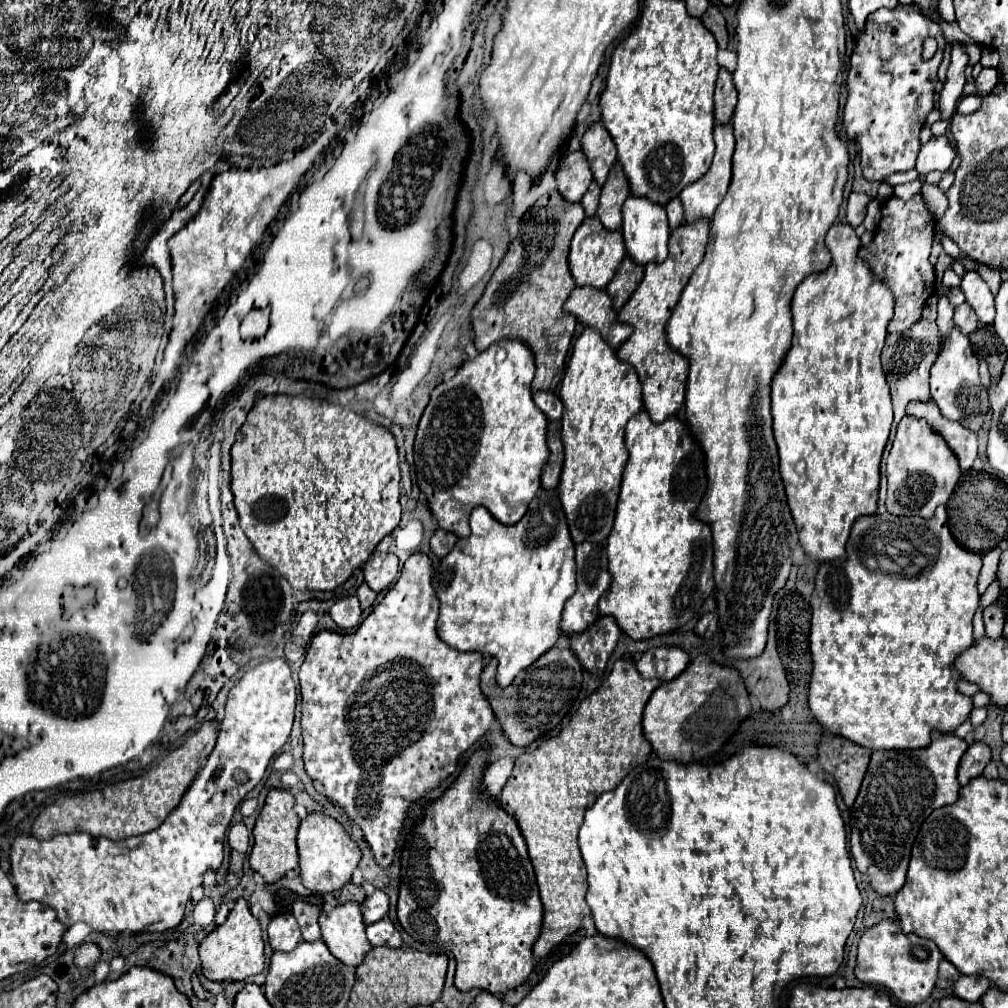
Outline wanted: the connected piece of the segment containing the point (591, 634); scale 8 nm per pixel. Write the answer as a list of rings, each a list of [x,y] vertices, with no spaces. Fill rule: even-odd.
[[[599,617],[587,631],[571,635],[571,651],[591,673],[601,673],[617,645],[621,629],[613,617]]]

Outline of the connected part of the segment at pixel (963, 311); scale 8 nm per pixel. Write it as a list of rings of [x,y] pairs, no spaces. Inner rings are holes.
[[[963,303],[955,309],[955,325],[959,325],[965,335],[969,335],[977,329],[977,315],[967,303]]]

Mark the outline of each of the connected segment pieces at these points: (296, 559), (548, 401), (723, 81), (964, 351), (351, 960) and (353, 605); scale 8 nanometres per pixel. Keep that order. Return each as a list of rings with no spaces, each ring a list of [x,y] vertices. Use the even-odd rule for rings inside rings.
[[[267,395],[261,397],[253,409],[247,415],[245,425],[237,433],[237,441],[231,449],[231,491],[235,495],[235,509],[239,513],[241,529],[245,531],[247,539],[253,543],[257,555],[267,561],[283,579],[291,583],[291,587],[301,591],[333,591],[339,585],[343,585],[353,569],[365,565],[365,561],[371,557],[379,541],[389,535],[401,521],[401,473],[399,473],[399,459],[397,459],[397,445],[395,437],[381,425],[375,425],[371,419],[353,413],[347,407],[341,407],[337,403],[321,401],[321,399],[309,399],[309,397],[291,397],[291,395]]]
[[[535,391],[533,399],[535,399],[537,407],[547,415],[549,421],[561,419],[565,407],[563,407],[563,401],[553,391]]]
[[[721,69],[715,89],[715,121],[731,121],[737,105],[737,89],[733,85],[731,71]]]
[[[953,327],[951,333],[943,337],[939,357],[931,369],[931,397],[947,419],[957,421],[971,431],[979,431],[985,421],[985,415],[989,413],[987,389],[979,387],[979,361],[973,355],[969,339],[961,333],[959,327]]]
[[[347,901],[331,911],[323,911],[319,925],[329,951],[349,967],[357,967],[371,949],[371,943],[365,937],[361,907],[355,901]]]
[[[345,597],[341,601],[337,601],[333,607],[331,607],[331,617],[333,621],[341,627],[341,629],[355,629],[361,621],[361,605],[359,605],[359,599],[357,597]]]

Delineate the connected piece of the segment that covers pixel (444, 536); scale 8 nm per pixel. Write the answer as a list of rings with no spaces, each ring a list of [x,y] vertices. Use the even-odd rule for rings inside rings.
[[[437,529],[435,535],[431,537],[431,551],[437,555],[437,557],[445,557],[453,545],[457,541],[457,535],[451,533],[451,531],[445,531],[445,529]]]

